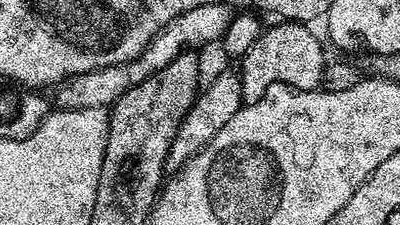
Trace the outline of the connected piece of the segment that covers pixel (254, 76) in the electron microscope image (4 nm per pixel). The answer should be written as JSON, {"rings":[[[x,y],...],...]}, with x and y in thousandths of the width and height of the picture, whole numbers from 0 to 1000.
{"rings":[[[683,98],[683,111],[665,120],[648,151],[648,169],[618,222],[613,249],[600,253],[598,333],[603,342],[603,440],[613,462],[648,453],[668,418],[668,400],[690,373],[723,373],[733,391],[745,391],[760,409],[778,409],[805,387],[818,262],[813,267],[813,213],[793,182],[793,160],[780,142],[780,120],[753,98]]]}

